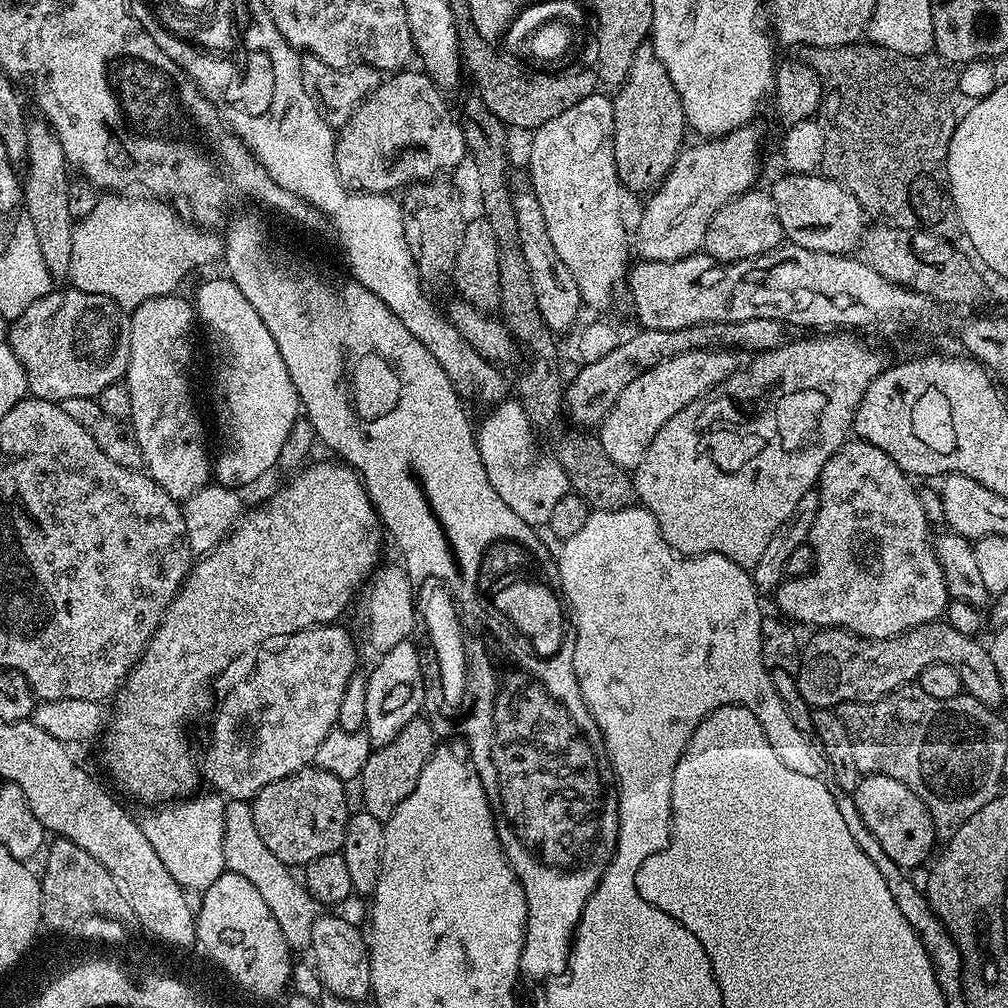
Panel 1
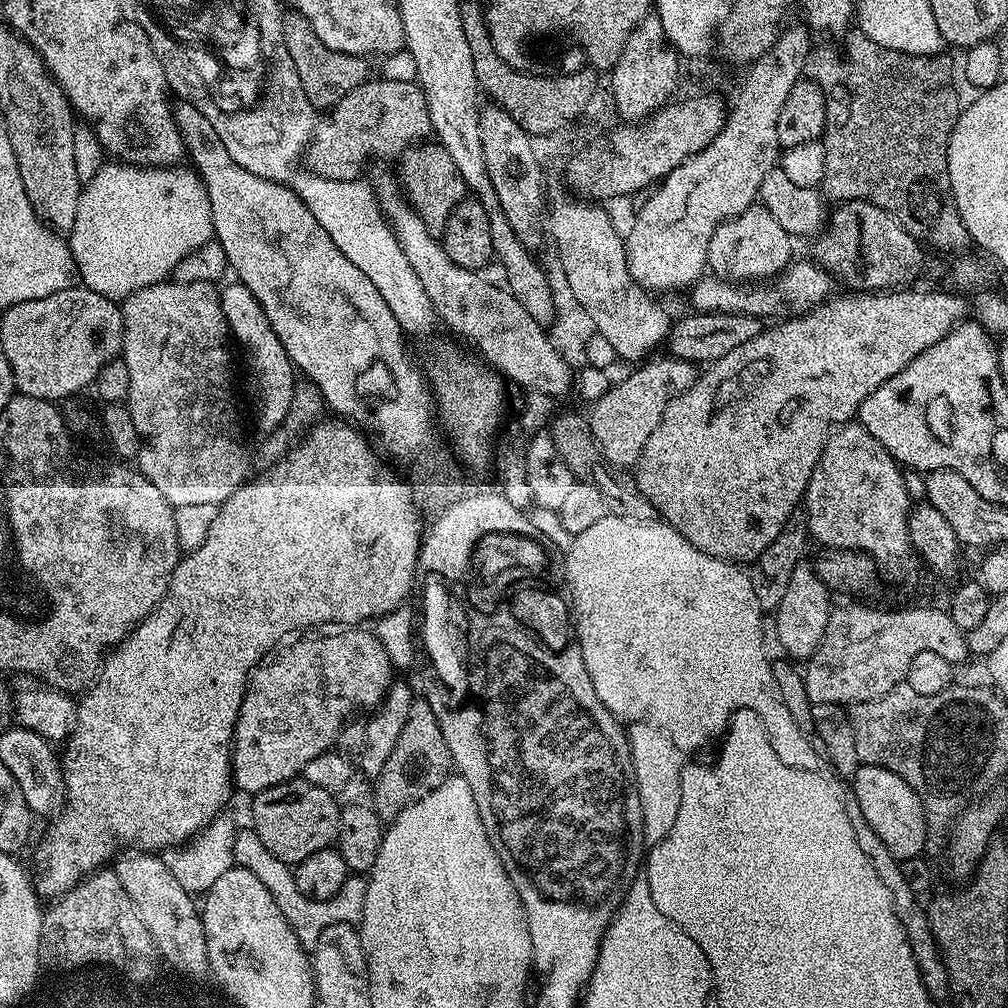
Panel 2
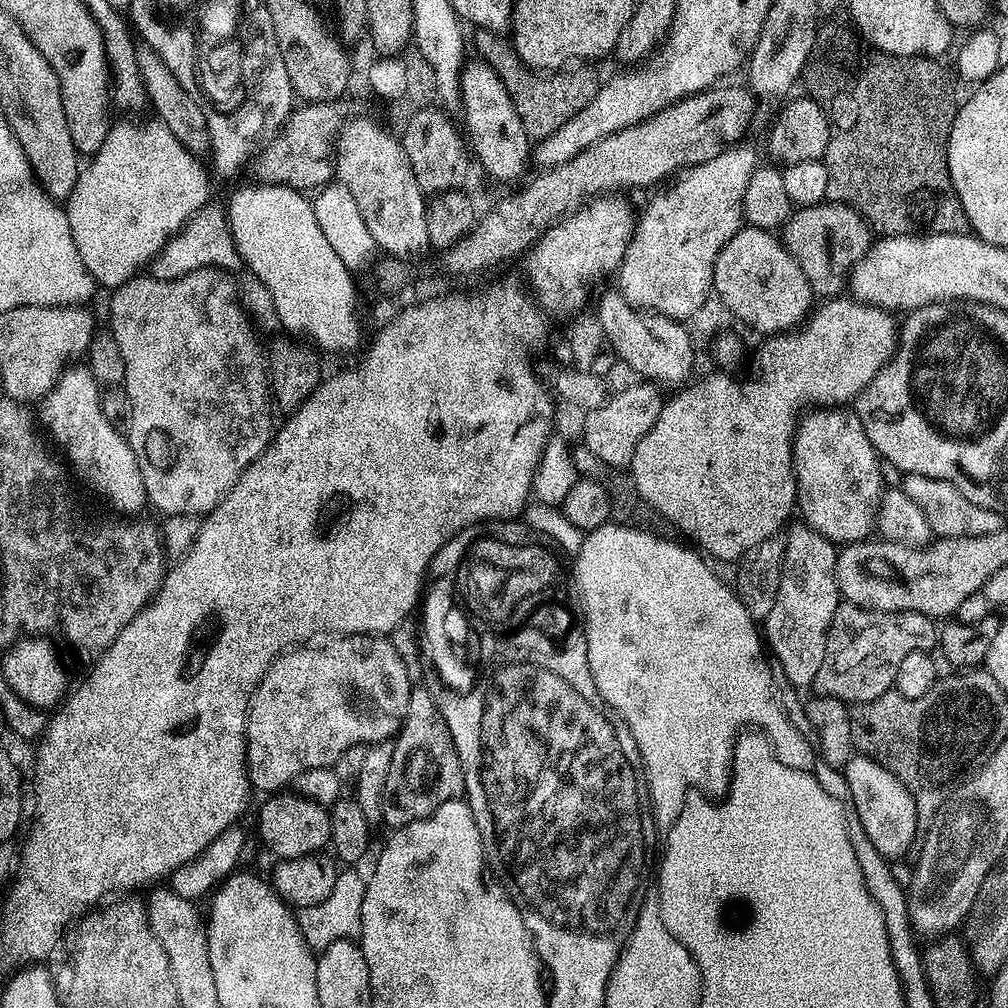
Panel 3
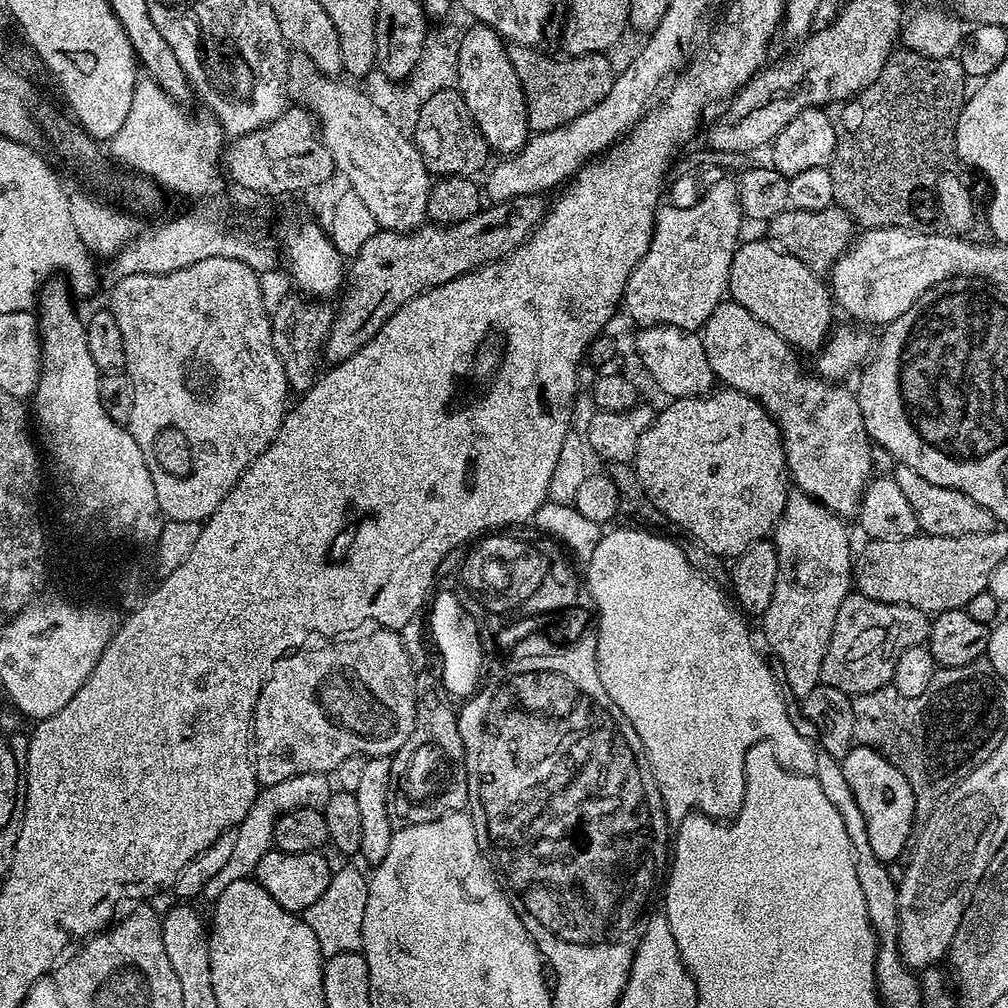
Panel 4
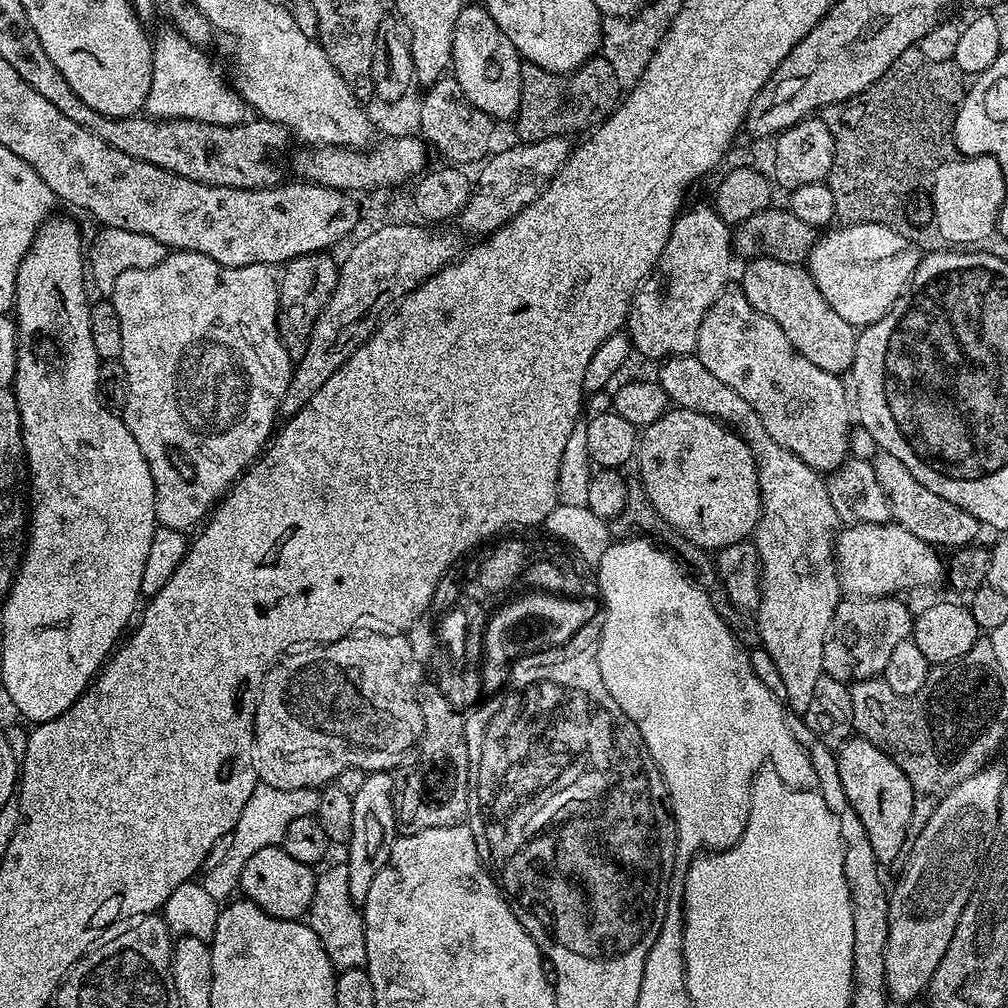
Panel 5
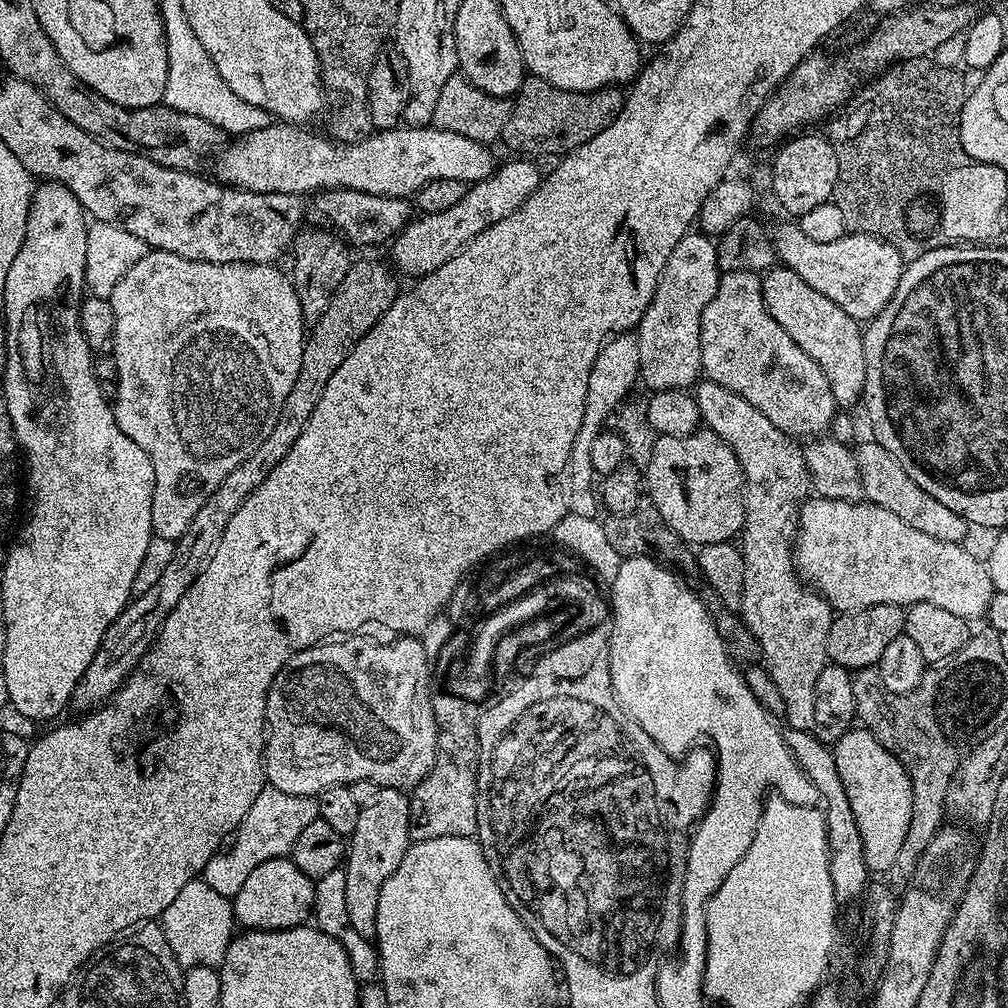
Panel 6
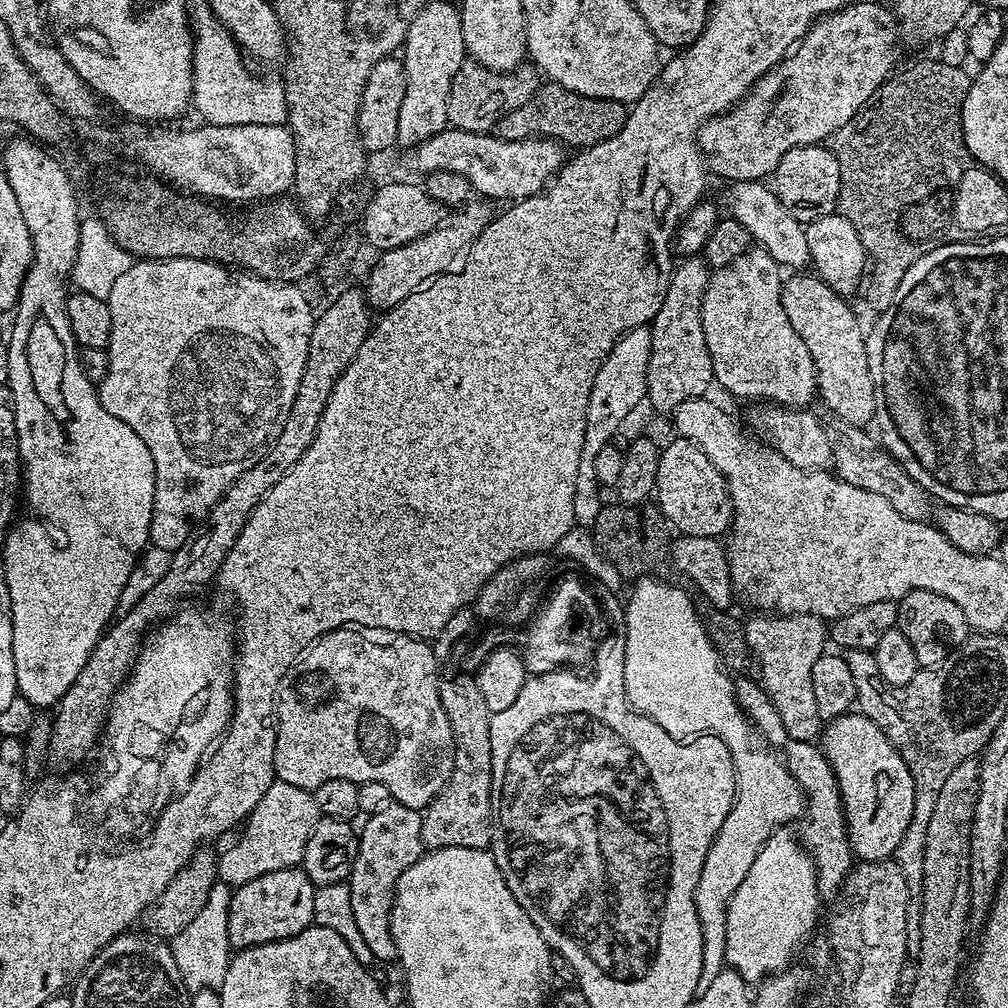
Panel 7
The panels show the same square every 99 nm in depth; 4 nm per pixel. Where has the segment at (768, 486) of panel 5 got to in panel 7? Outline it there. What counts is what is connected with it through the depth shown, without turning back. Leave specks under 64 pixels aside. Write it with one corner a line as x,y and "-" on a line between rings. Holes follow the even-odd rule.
752,614
743,627
755,667
760,670
758,679
770,694
786,734
798,742
815,741
821,735
822,721
814,699
814,662
826,652
825,621
810,614

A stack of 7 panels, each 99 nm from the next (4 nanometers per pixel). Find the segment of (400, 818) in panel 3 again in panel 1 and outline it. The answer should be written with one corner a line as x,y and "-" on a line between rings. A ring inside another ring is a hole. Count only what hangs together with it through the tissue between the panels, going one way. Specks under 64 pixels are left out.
417,718
402,726
394,742
373,750
358,777
360,796
364,799
363,811
374,814
374,818
382,822
390,819
397,806
410,794
410,790
414,790
426,762
437,747
435,730
424,721
424,718

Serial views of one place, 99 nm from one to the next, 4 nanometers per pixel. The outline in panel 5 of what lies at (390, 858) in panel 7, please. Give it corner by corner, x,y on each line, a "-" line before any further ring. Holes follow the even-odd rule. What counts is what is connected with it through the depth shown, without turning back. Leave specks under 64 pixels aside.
391,771
370,772
365,784
358,789
358,794
352,796
354,834
346,845
346,863
350,870
350,898
357,902
363,902
366,894
370,894
370,882
374,882
374,874
378,874
378,870
386,866
398,835
398,808
394,803
397,788
392,776

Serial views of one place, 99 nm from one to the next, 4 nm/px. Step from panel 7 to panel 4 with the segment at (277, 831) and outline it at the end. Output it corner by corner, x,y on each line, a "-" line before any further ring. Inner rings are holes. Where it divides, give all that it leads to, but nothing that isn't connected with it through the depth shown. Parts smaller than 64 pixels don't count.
322,772
294,774
294,778
286,778
286,782
274,782
261,787
257,791
256,800
250,806
246,818
242,818
242,822
237,824
234,829
236,838
234,851
230,854
230,859
226,862
226,866
222,866
222,870
218,870
218,874
214,874
214,878
210,878
210,882
206,882
202,893
203,899
206,898
208,902
215,902
222,894
222,890
226,890
226,886
231,886
233,882
239,880
247,880
255,873
258,862
262,862
266,853
273,851
272,835
274,834
276,819
279,816
299,808
323,810
326,802
330,802
333,791
333,781

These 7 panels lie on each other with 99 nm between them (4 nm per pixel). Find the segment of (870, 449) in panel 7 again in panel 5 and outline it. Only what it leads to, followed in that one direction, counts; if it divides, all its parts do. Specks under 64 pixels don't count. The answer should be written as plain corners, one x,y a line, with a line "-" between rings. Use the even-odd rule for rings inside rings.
879,451
872,465
874,474
878,474
878,482
882,482
888,505
892,508
892,520
910,530
910,534
922,538
940,550
959,550
979,541
976,539
982,531
980,520
974,518
974,514
966,514
962,506
954,506
954,502
946,502
938,498
938,494
926,490
926,486
922,486
922,482
918,482
918,478
914,478
914,474
910,474
910,470
906,470
906,466
902,466
902,462
894,458
894,454

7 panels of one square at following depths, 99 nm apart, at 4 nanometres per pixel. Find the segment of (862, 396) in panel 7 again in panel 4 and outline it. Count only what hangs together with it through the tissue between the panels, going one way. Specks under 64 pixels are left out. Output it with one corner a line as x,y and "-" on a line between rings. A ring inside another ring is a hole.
767,239
747,240
737,247
730,262
727,295
736,300
738,306
746,306
758,322
766,322
770,330
777,332
801,353
819,353
834,327
834,297
829,285
825,281
823,284
820,281
823,279
798,262
798,258

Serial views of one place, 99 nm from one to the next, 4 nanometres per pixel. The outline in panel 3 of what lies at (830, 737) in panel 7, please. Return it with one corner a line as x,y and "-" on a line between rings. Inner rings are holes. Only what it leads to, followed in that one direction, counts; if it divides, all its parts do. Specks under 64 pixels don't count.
853,755
851,762
843,768
846,782
850,786
850,807
858,810
858,818
862,822
862,830
866,830
866,838
874,842
874,850
882,854
889,862
896,862
899,856
904,856
917,843
916,835
916,803
890,770
886,770
869,756

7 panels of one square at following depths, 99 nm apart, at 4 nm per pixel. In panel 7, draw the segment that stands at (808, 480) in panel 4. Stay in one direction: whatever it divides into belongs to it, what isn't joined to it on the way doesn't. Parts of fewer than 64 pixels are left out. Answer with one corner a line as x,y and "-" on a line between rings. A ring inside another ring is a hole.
759,246
749,247
730,266
715,269
708,277
708,285
702,298
702,334
706,334
706,350
710,350
712,374
717,385
721,384
732,396
741,396
747,402
780,404
784,408
804,408
817,395
816,367
806,342
794,334
790,318
782,310
780,286
782,269

